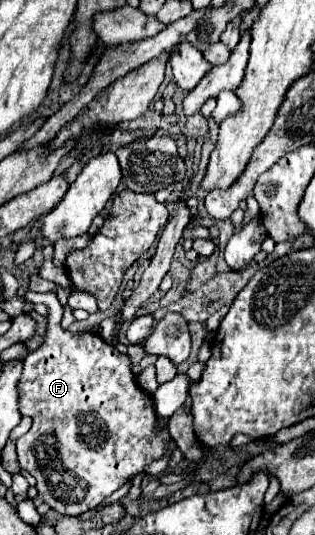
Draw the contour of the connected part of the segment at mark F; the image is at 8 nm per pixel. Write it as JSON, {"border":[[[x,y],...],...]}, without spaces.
{"border":[[[29,291],[25,299],[31,303],[43,303],[49,309],[47,315],[47,331],[43,343],[27,353],[23,359],[23,373],[17,385],[19,391],[19,411],[33,419],[31,429],[17,439],[17,455],[21,469],[29,471],[37,479],[37,497],[47,503],[53,511],[61,515],[81,515],[85,511],[95,509],[101,501],[105,501],[113,491],[117,491],[127,479],[141,473],[145,465],[161,459],[165,451],[171,449],[171,467],[175,467],[183,453],[171,441],[169,431],[155,431],[155,409],[151,397],[137,385],[129,365],[129,357],[119,353],[115,347],[107,345],[101,335],[87,333],[71,333],[59,327],[63,309],[61,303],[55,301],[55,293],[33,293]]]}

